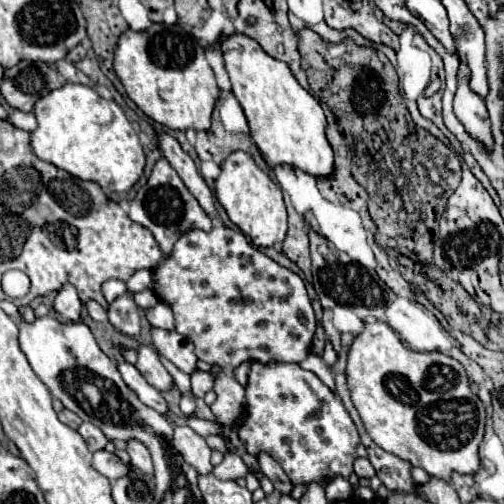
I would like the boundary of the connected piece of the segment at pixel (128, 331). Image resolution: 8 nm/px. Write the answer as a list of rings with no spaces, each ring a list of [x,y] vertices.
[[[131,293],[121,295],[109,305],[109,323],[123,335],[139,339],[139,309]]]

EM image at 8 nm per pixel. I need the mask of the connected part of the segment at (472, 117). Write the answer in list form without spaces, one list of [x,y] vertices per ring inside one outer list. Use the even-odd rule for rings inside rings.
[[[461,63],[457,71],[457,91],[453,99],[453,111],[473,139],[481,141],[485,147],[493,145],[491,125],[487,119],[487,107],[483,97],[475,95],[469,87],[467,63]]]

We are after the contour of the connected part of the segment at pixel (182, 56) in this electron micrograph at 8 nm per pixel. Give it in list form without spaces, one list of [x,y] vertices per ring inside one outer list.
[[[153,23],[145,31],[127,29],[119,37],[113,71],[123,83],[129,99],[147,117],[167,129],[207,131],[211,127],[211,113],[219,99],[219,87],[203,47],[179,25],[167,27],[165,23]]]

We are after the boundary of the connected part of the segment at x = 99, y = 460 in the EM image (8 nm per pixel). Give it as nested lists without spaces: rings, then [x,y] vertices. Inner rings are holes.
[[[97,451],[93,455],[93,467],[101,475],[105,475],[109,481],[115,481],[115,479],[119,479],[119,477],[123,477],[123,475],[129,473],[127,465],[117,455],[113,455],[109,451]]]

